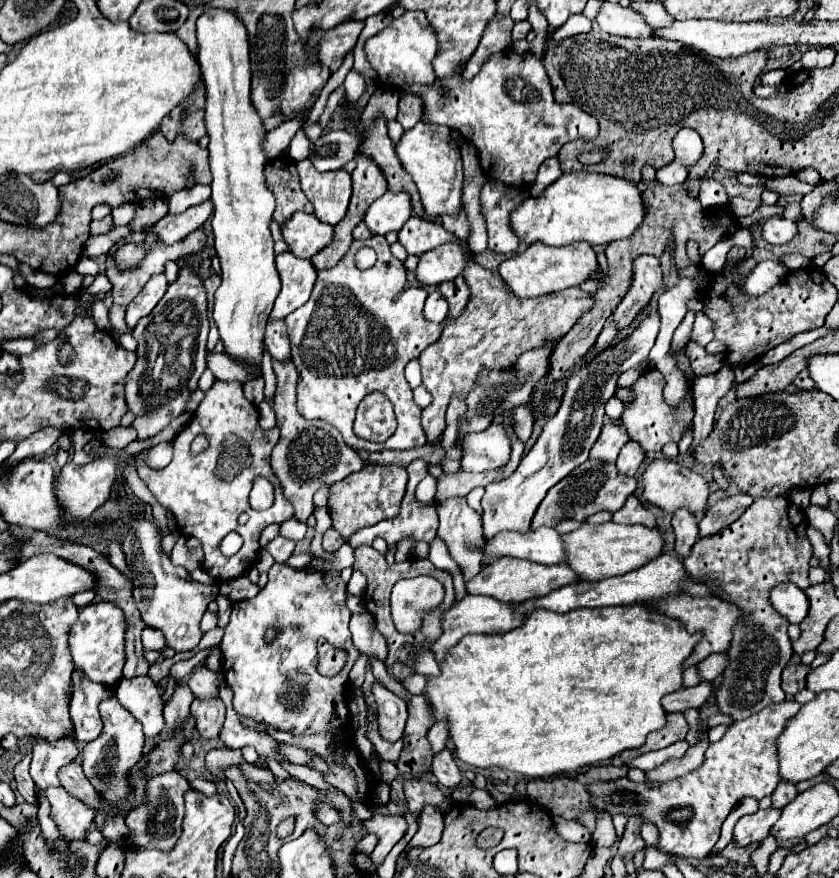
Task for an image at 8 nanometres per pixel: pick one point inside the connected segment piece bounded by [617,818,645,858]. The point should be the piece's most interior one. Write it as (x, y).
(631, 842)

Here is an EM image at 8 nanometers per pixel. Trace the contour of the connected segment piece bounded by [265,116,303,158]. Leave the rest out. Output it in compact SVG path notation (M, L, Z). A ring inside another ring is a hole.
M295 116L295 120L287 120L279 128L269 132L269 142L265 144L265 146L269 146L269 158L277 158L281 154L281 150L285 150L289 146L291 138L301 128L301 120L303 118Z

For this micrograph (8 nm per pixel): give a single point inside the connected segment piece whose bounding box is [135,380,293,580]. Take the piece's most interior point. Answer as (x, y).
(206, 493)

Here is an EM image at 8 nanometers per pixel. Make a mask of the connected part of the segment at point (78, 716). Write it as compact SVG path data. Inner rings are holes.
M73 670L73 696L71 696L71 718L75 724L75 734L79 742L91 742L101 734L103 722L99 718L97 706L111 698L115 690L111 686L91 682L81 670Z

